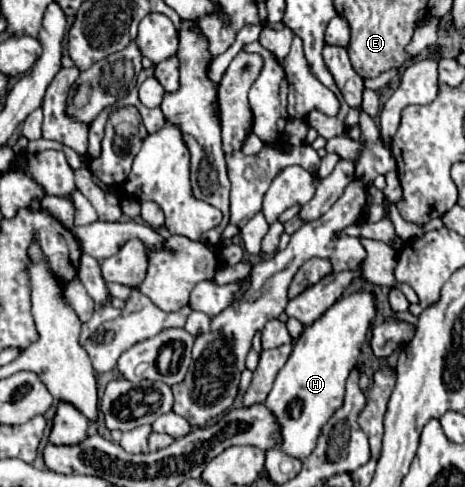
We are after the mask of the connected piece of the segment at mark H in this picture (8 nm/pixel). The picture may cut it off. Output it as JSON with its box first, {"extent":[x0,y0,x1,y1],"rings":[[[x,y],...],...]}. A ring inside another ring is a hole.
{"extent":[265,292,375,460],"rings":[[[363,292],[349,294],[307,326],[293,344],[293,352],[279,370],[265,400],[265,406],[273,412],[281,432],[277,448],[287,456],[305,460],[313,452],[323,424],[343,404],[345,380],[361,358],[361,344],[365,342],[371,320],[375,318],[375,308],[375,296]]]}

